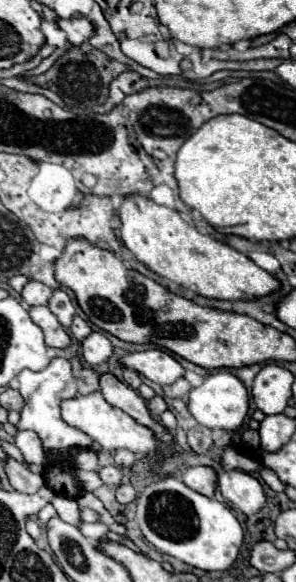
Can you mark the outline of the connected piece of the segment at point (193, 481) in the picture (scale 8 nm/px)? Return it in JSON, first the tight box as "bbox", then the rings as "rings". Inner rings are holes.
{"bbox":[183,467,215,497],"rings":[[[189,467],[183,475],[183,483],[205,497],[213,497],[215,471],[211,467]]]}

